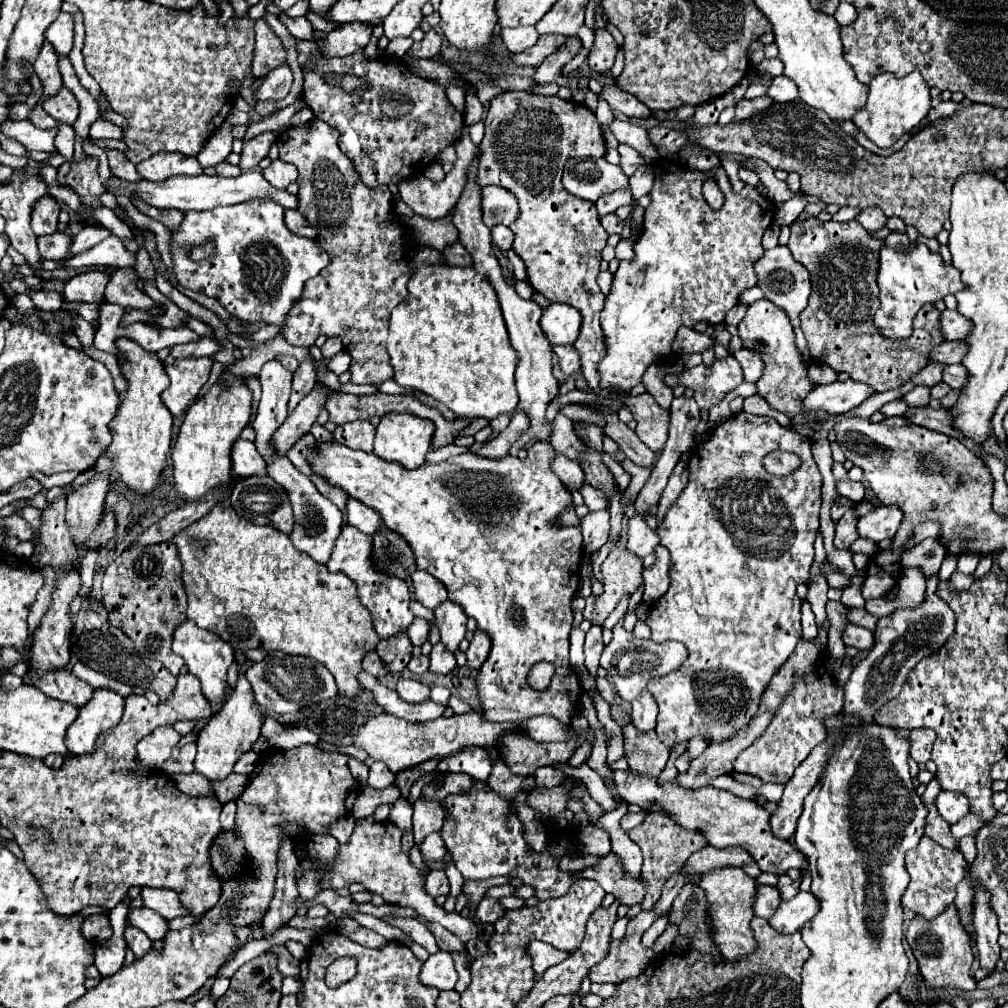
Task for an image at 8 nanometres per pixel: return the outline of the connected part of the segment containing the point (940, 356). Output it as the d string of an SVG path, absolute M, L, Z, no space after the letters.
M953 341L953 343L941 343L939 347L933 347L929 353L931 363L961 363L965 357L965 343Z

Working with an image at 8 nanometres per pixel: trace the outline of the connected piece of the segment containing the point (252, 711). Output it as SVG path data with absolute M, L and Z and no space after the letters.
M245 661L239 667L239 679L237 685L231 689L231 693L227 695L225 703L221 705L221 709L205 723L205 727L201 729L199 737L197 737L197 757L195 757L195 771L203 773L209 781L213 779L223 779L229 773L233 773L233 765L235 761L247 753L251 749L251 745L261 737L261 727L265 721L263 711L259 709L259 705L255 703L253 697L253 689L249 685L249 681L245 679L245 671L253 665L253 661Z

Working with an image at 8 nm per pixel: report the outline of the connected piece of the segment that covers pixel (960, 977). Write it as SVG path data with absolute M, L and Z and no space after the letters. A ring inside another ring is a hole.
M951 903L937 919L923 919L921 915L915 915L907 927L905 935L917 963L921 969L921 975L925 979L925 985L929 987L955 987L963 991L975 991L977 983L969 977L969 967L973 961L971 953L971 939L965 933L965 929L959 923L957 907Z

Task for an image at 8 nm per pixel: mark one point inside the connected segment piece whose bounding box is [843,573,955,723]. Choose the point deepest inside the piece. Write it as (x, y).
(906, 636)

